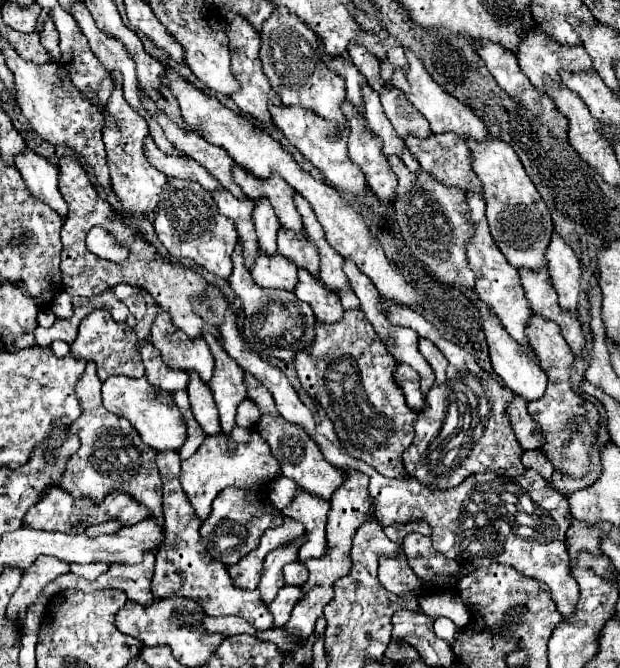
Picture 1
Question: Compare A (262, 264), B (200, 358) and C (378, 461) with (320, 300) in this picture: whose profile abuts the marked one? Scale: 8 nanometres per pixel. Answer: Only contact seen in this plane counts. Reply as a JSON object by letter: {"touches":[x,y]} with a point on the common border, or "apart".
{"A":{"touches":[298,280]},"B":"apart","C":{"touches":[332,323]}}

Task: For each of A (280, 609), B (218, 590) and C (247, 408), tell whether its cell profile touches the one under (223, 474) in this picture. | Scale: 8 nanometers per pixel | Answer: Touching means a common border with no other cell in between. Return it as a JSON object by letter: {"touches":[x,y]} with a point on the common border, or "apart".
{"A":"apart","B":{"touches":[186,494]},"C":{"touches":[245,427]}}

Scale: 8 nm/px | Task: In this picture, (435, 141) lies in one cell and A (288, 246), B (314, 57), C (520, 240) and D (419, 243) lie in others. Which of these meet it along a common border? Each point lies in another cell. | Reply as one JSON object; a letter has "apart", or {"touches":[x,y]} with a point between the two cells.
{"A":"apart","B":"apart","C":{"touches":[473,169]},"D":{"touches":[442,183]}}

